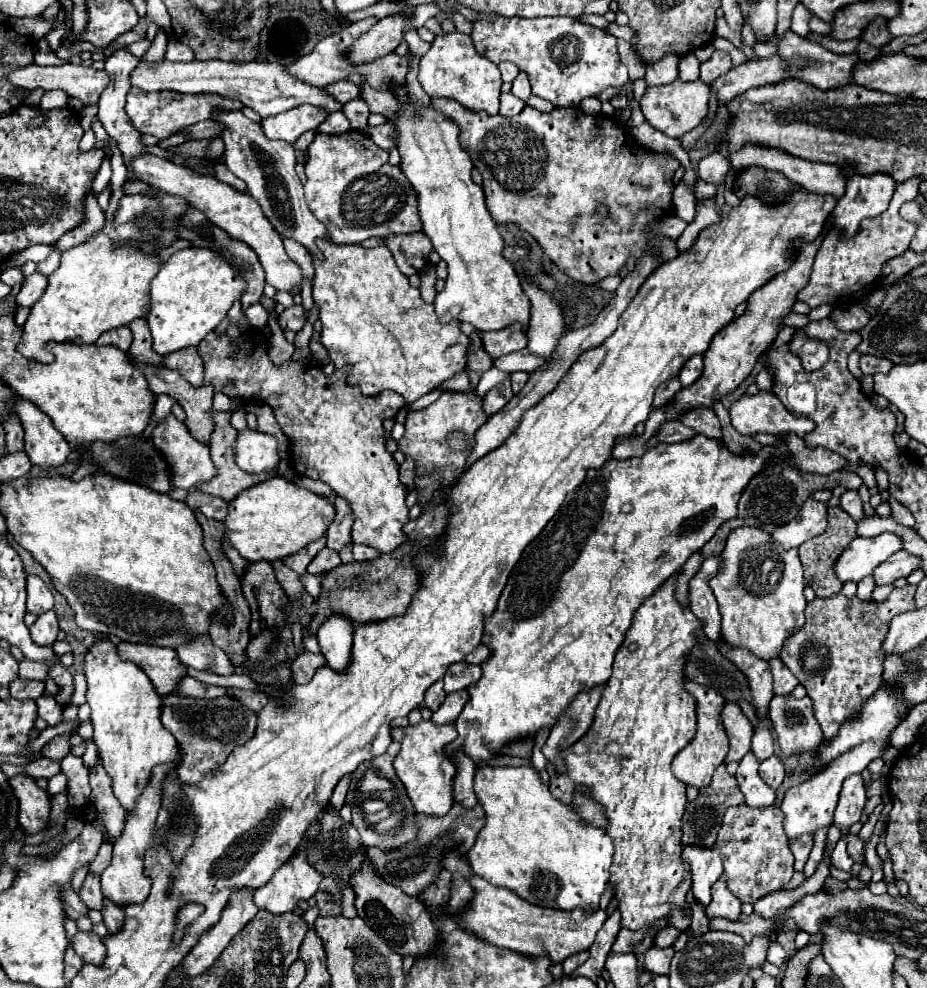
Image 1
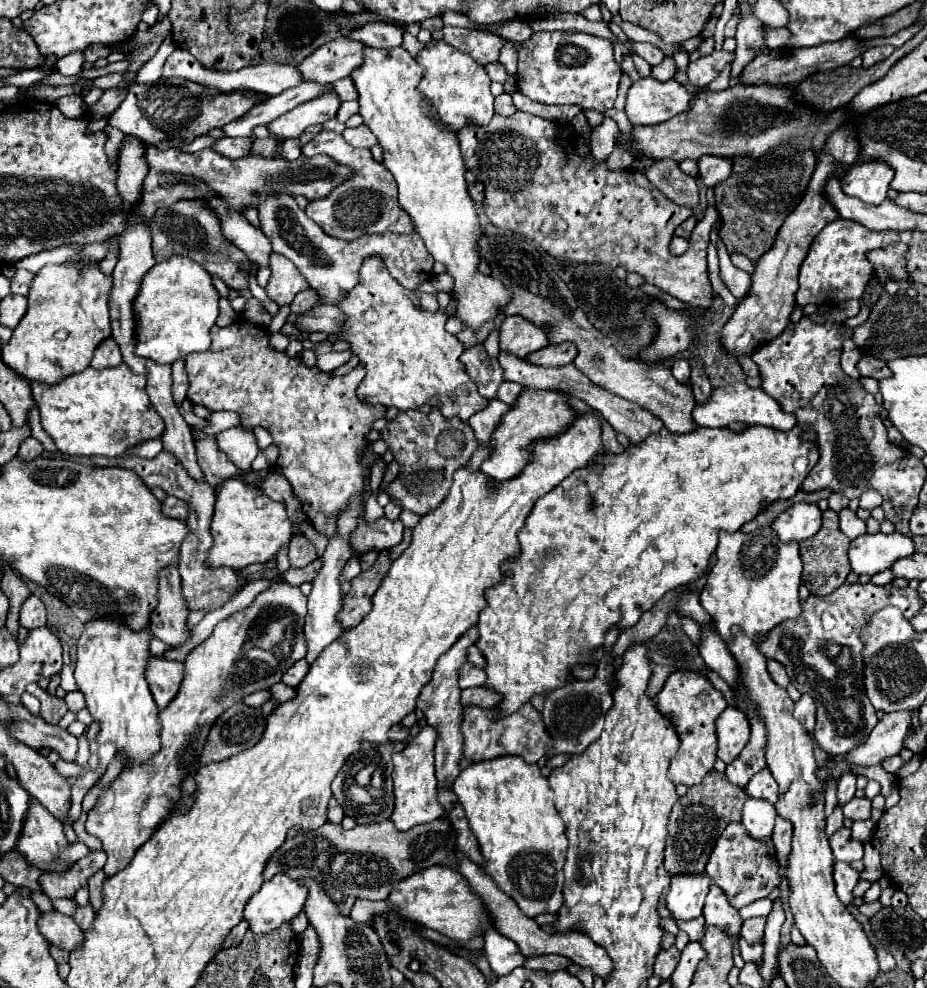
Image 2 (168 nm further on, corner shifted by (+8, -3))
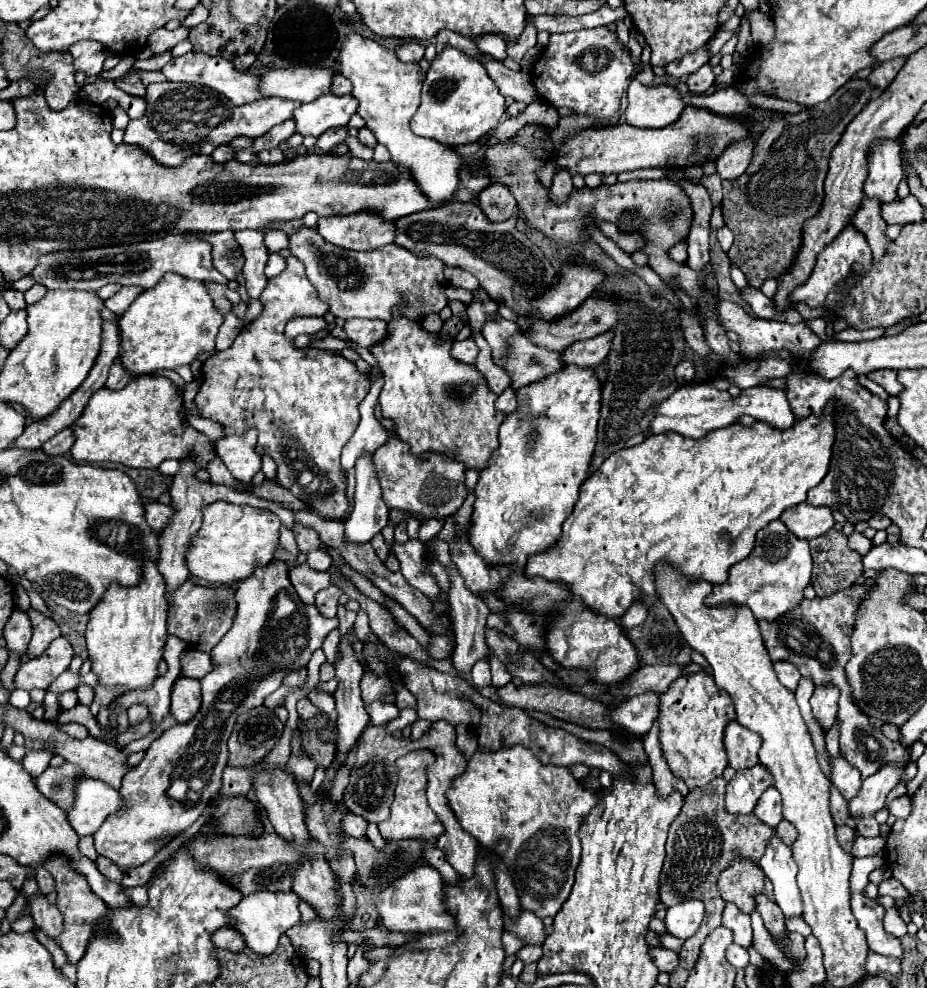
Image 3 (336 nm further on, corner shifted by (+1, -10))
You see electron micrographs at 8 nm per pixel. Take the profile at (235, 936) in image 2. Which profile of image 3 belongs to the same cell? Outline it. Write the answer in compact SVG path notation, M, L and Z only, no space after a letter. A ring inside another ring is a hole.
M226 926L212 934L212 942L214 942L214 946L218 946L218 948L236 948L236 950L246 948L242 936L240 936L236 930L226 928Z

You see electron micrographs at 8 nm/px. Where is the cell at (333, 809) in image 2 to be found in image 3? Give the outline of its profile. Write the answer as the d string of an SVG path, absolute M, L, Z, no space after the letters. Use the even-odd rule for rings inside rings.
M348 812L348 816L344 818L342 826L344 826L344 832L346 832L346 836L356 836L356 838L366 838L366 826L368 826L368 822L366 822L364 818L356 816L356 814Z

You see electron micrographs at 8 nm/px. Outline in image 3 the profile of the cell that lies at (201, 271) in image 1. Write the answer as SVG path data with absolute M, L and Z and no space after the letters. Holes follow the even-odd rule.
M168 272L160 284L144 290L122 314L120 346L122 364L132 378L154 374L158 370L174 370L190 364L202 352L214 350L214 338L222 324L222 314L214 308L212 298L202 282L186 280Z

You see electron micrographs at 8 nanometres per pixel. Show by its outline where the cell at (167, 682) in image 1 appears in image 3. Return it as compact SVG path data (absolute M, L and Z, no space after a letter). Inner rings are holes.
M180 676L172 688L172 708L170 712L176 716L180 724L192 720L200 710L200 682L194 678Z

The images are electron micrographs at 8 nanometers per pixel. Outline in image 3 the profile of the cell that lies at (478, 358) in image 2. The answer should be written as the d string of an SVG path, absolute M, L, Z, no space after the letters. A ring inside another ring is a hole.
M472 338L462 340L462 342L458 342L458 340L456 340L456 342L454 342L454 346L452 346L452 356L454 356L456 360L464 362L464 364L474 364L476 354L478 354L478 346L474 344L474 340L472 340Z

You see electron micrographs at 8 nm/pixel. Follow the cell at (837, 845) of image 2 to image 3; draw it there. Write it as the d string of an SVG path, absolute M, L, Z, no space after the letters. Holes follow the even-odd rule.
M836 826L836 838L840 842L840 846L850 852L852 850L852 840L854 840L854 830L850 826Z

